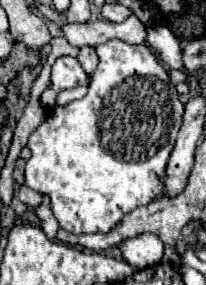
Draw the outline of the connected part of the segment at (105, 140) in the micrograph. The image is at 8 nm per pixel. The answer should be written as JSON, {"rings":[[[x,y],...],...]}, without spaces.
{"rings":[[[108,40],[100,46],[96,46],[96,54],[98,54],[98,68],[96,72],[90,76],[90,86],[88,86],[88,94],[80,100],[70,102],[68,106],[56,106],[48,112],[46,120],[34,130],[34,134],[28,140],[28,148],[32,152],[32,158],[26,162],[26,186],[30,186],[32,190],[40,192],[40,194],[48,194],[50,196],[50,206],[52,212],[60,224],[62,230],[72,232],[72,234],[96,234],[96,232],[108,232],[112,230],[126,214],[130,214],[132,210],[136,210],[138,206],[146,206],[148,202],[152,202],[158,194],[162,194],[164,188],[164,170],[168,164],[168,158],[172,154],[172,146],[176,144],[176,134],[180,130],[180,122],[184,118],[184,104],[180,100],[178,90],[174,88],[172,80],[168,78],[168,68],[164,68],[164,64],[160,62],[160,58],[150,50],[150,46],[140,44],[140,46],[130,46],[124,44],[120,40]]]}

